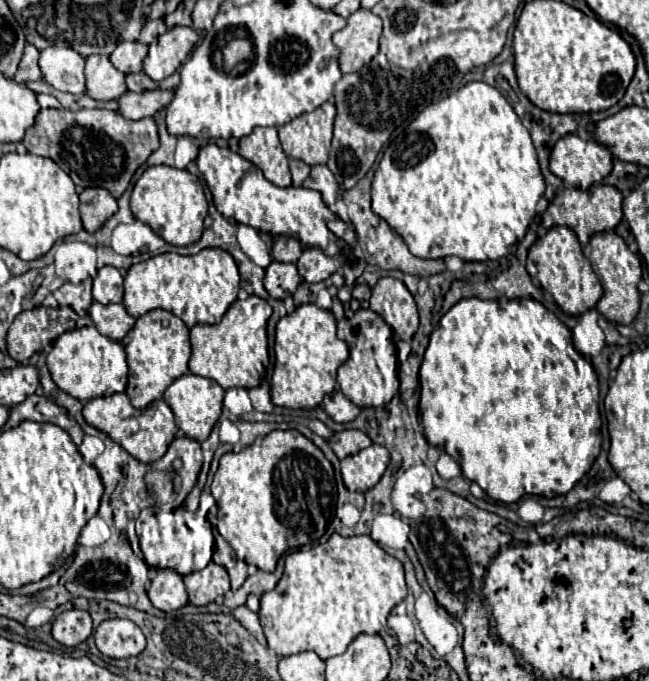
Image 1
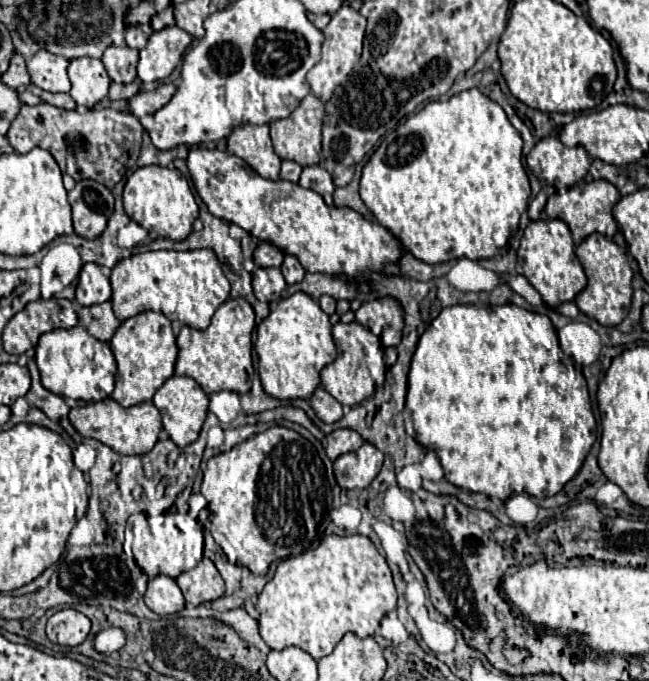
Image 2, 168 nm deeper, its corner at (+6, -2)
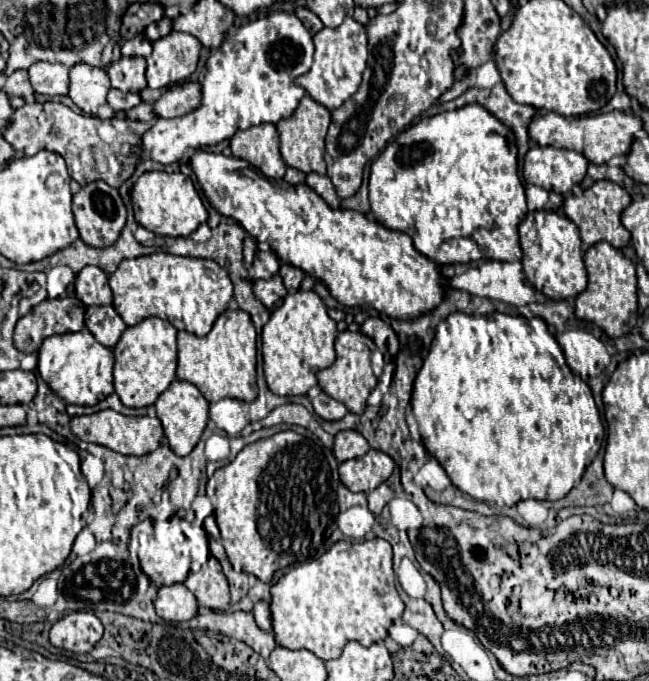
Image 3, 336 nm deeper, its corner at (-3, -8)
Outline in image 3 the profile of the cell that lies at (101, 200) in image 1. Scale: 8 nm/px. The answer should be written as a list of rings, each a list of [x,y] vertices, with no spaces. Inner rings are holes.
[[[93,181],[77,195],[73,195],[73,215],[75,225],[79,229],[79,237],[91,247],[109,247],[119,239],[119,233],[127,221],[127,209],[121,201],[121,195],[115,187],[107,185],[105,181]]]

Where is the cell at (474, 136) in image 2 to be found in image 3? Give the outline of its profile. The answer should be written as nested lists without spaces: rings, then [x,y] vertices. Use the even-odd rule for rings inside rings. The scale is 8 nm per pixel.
[[[465,105],[465,107],[455,109],[455,111],[445,111],[445,113],[427,117],[427,119],[421,119],[419,123],[415,123],[409,129],[405,129],[403,133],[399,133],[371,165],[369,201],[371,201],[371,213],[381,225],[411,235],[411,239],[415,243],[415,249],[419,253],[423,253],[425,257],[429,257],[431,261],[439,263],[439,265],[471,263],[471,261],[479,261],[479,259],[495,259],[495,261],[519,261],[521,259],[517,225],[527,213],[527,203],[525,203],[525,189],[523,189],[523,183],[521,183],[521,177],[519,177],[519,171],[517,171],[515,137],[497,117],[493,117],[481,105]]]

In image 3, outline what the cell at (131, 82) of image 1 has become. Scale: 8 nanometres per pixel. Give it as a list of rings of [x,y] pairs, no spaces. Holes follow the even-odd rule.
[[[109,89],[107,103],[111,105],[113,111],[127,111],[127,109],[139,105],[141,103],[141,97],[135,95],[135,93],[121,93],[117,89]]]

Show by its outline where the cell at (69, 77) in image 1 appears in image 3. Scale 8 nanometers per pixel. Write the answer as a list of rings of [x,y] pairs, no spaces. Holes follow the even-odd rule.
[[[35,63],[29,67],[29,81],[35,93],[41,95],[67,95],[69,91],[69,69],[59,63]]]

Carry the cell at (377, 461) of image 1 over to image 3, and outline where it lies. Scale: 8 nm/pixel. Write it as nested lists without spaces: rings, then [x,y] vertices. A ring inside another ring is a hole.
[[[369,449],[363,457],[343,461],[339,465],[339,477],[349,491],[367,493],[379,487],[393,473],[393,467],[395,463],[387,453]]]

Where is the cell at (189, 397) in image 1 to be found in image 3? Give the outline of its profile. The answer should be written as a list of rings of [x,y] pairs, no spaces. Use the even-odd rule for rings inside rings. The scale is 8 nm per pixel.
[[[175,379],[155,401],[155,409],[157,409],[157,417],[163,425],[163,433],[167,437],[167,443],[171,447],[171,451],[175,455],[189,455],[191,449],[197,445],[207,419],[209,419],[209,403],[205,401],[205,397],[201,395],[201,391],[187,381],[179,381]]]

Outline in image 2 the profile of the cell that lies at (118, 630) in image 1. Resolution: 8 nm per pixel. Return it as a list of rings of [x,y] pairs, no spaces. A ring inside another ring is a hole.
[[[120,627],[102,629],[94,639],[94,649],[104,655],[112,655],[112,653],[120,651],[124,645],[126,645],[126,633]]]

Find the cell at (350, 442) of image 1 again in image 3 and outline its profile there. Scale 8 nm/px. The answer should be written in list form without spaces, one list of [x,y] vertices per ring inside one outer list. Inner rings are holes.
[[[339,431],[335,435],[335,447],[333,447],[333,453],[337,457],[339,463],[347,461],[347,459],[355,459],[355,457],[361,457],[369,451],[369,443],[365,441],[365,437],[357,431]]]

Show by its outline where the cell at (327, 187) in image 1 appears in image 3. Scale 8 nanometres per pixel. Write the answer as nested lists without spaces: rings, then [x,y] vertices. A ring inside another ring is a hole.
[[[309,173],[307,181],[305,181],[315,193],[319,193],[327,205],[331,205],[331,209],[339,209],[339,197],[335,193],[335,187],[331,183],[331,179],[327,175],[319,175],[319,173]]]

